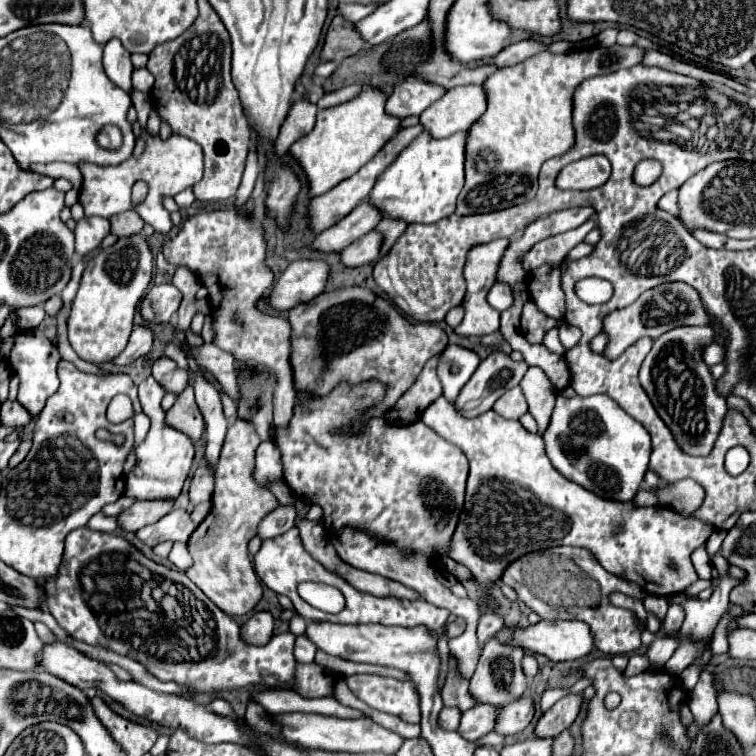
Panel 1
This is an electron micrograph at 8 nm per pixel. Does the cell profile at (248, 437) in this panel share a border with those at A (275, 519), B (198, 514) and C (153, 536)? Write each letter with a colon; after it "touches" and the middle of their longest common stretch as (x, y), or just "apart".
A: touches (264, 518)
B: touches (207, 513)
C: touches (191, 533)

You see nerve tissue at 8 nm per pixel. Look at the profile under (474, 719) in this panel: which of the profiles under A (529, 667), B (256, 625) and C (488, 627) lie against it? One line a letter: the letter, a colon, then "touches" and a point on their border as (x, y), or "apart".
A: apart
B: apart
C: apart

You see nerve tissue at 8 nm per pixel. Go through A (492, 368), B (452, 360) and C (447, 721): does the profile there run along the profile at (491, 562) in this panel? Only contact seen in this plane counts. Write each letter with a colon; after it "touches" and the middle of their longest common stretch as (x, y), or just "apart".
A: touches (468, 416)
B: touches (447, 398)
C: apart

